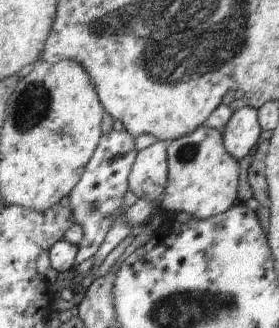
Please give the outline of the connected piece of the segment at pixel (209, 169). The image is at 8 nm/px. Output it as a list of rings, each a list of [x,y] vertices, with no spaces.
[[[198,127],[190,134],[170,141],[165,155],[167,178],[158,200],[159,210],[184,211],[192,218],[205,220],[226,211],[237,202],[237,161],[224,150],[220,131]]]

